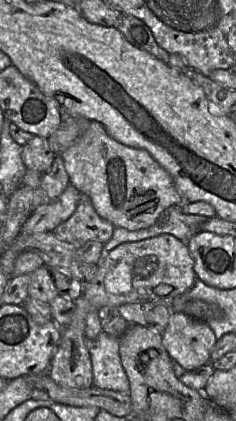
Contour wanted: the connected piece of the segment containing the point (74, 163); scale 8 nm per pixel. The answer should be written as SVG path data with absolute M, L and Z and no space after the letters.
M91 121L85 133L61 156L70 184L89 196L98 215L115 227L131 231L148 228L164 210L184 201L171 175L148 151L118 142L97 121Z

